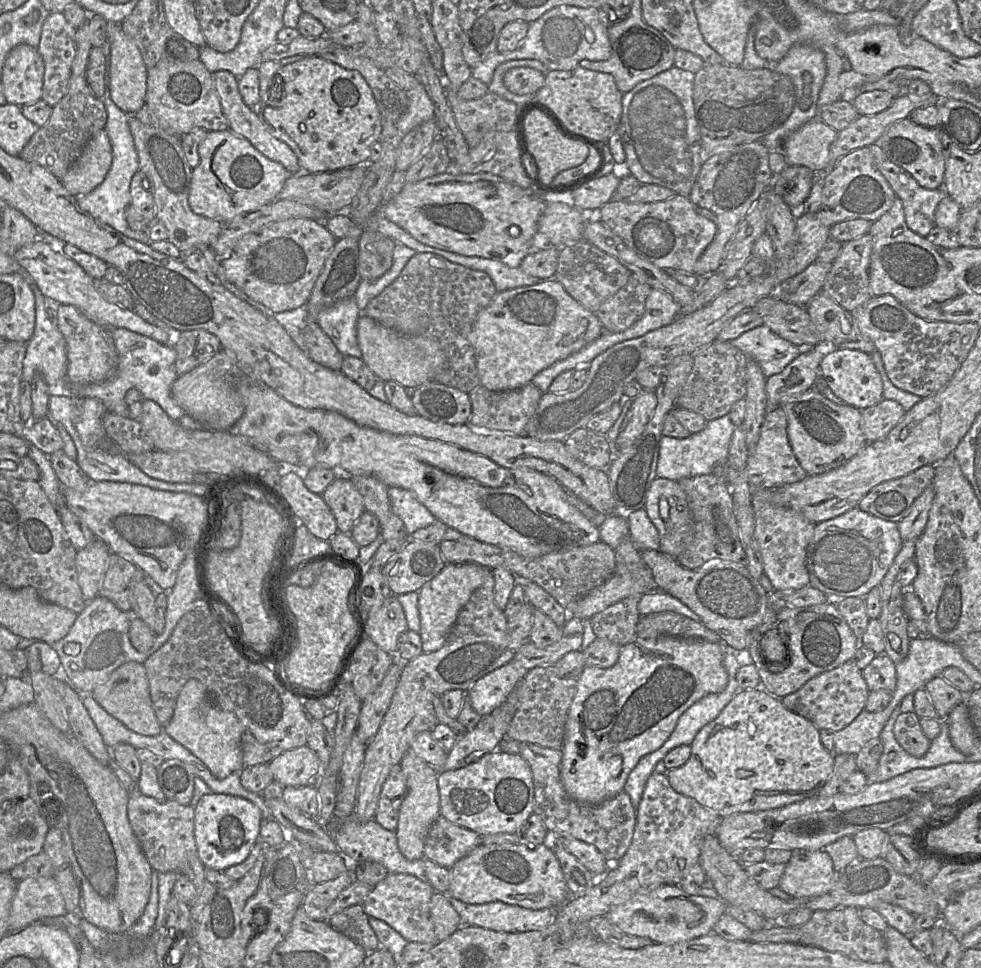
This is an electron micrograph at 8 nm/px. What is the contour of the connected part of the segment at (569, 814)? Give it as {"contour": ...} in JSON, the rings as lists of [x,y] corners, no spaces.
{"contour":[[[519,743],[519,754],[529,764],[534,785],[534,813],[549,831],[549,838],[571,837],[594,845],[610,862],[618,862],[631,845],[637,810],[630,796],[622,791],[598,804],[581,803],[568,795],[560,779],[562,748],[553,749],[537,744]]]}

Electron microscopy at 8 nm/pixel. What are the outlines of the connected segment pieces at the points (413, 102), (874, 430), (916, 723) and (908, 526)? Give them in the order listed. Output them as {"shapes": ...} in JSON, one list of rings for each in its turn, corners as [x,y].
{"shapes":[[[[422,83],[405,91],[408,107],[396,124],[398,135],[403,139],[413,128],[434,119],[434,105]]],[[[883,399],[875,406],[861,411],[861,428],[867,443],[887,436],[903,418],[905,410],[894,400]]],[[[915,712],[901,713],[894,724],[894,736],[901,747],[910,755],[923,756],[931,741],[924,735],[920,718]]],[[[931,484],[914,501],[908,514],[897,523],[904,543],[909,540],[917,540],[923,533],[934,497],[935,490]]]]}

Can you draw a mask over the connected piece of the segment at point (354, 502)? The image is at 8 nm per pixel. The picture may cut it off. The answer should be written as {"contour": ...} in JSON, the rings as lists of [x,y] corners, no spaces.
{"contour":[[[337,476],[322,493],[322,498],[335,517],[338,532],[349,534],[365,511],[363,498],[350,477]]]}

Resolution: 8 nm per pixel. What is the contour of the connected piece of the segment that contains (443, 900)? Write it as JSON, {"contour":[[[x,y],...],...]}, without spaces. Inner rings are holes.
{"contour":[[[434,892],[430,901],[430,918],[437,941],[451,936],[462,926],[461,918],[454,909],[447,894]]]}

